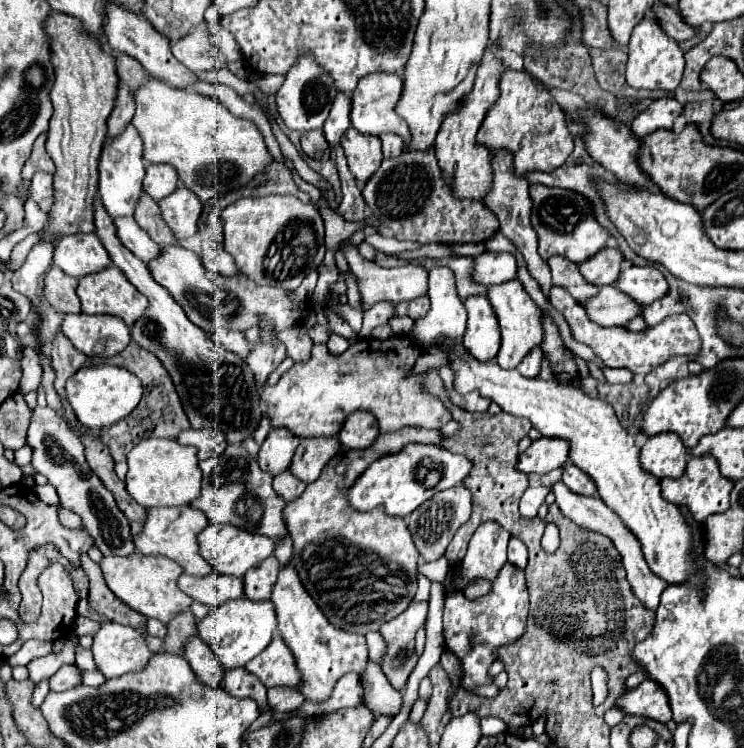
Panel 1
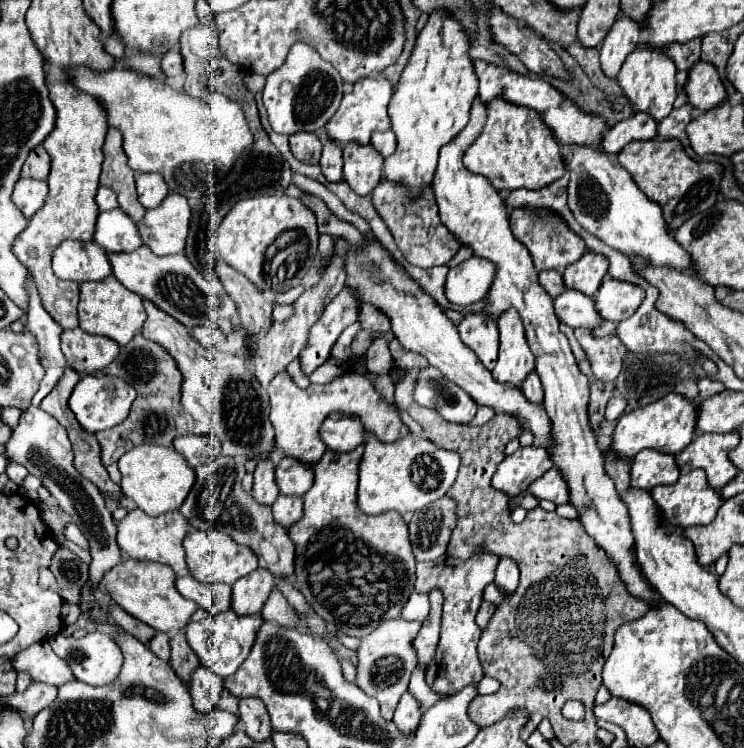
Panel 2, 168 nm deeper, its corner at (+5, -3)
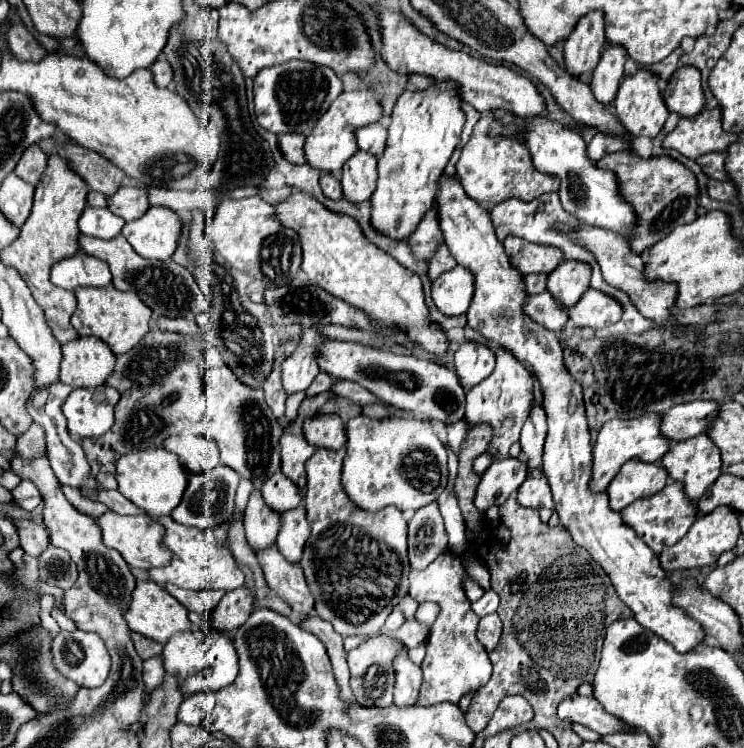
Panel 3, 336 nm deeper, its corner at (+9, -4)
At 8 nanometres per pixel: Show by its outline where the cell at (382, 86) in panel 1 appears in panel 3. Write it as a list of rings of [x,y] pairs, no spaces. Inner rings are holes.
[[[365,88],[365,90],[357,90],[357,92],[343,92],[329,106],[329,110],[319,118],[319,122],[315,124],[315,128],[307,136],[307,142],[305,142],[307,162],[311,166],[319,168],[321,172],[339,170],[343,166],[343,162],[347,162],[347,158],[353,156],[355,150],[357,150],[357,138],[355,138],[357,128],[369,126],[373,122],[379,122],[381,116],[383,116],[383,106],[375,98],[373,90]]]

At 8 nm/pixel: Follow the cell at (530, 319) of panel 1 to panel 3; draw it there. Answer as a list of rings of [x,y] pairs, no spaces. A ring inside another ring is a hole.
[[[497,346],[497,366],[489,378],[467,390],[467,412],[465,418],[469,424],[487,422],[495,426],[493,442],[489,444],[489,452],[493,452],[495,460],[509,456],[509,446],[519,440],[521,426],[529,416],[529,406],[533,402],[533,378],[529,370],[509,352],[507,348]]]

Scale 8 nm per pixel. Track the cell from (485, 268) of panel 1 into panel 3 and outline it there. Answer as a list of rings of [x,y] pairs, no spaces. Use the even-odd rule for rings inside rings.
[[[455,266],[453,270],[447,270],[437,280],[433,280],[431,298],[443,314],[459,316],[469,308],[473,290],[473,274],[463,266]]]

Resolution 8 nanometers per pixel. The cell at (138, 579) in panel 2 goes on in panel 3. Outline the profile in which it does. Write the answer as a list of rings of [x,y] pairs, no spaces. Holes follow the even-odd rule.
[[[145,580],[145,582],[137,582],[133,594],[131,594],[131,602],[129,608],[125,610],[125,622],[133,632],[139,632],[147,638],[153,638],[161,644],[165,644],[175,632],[181,630],[189,630],[189,618],[187,618],[187,608],[181,606],[181,602],[177,602],[165,588],[161,588],[159,584]]]

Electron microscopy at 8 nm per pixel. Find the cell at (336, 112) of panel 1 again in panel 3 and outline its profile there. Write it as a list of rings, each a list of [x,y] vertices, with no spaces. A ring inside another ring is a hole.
[[[323,172],[323,174],[321,174],[321,190],[323,190],[329,198],[341,198],[341,196],[343,196],[339,180],[337,180],[333,174],[329,174],[329,172]]]

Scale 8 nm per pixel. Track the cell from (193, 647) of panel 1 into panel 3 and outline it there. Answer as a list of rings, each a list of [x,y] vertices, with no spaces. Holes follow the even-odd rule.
[[[201,692],[201,694],[191,694],[183,700],[177,718],[185,724],[201,724],[201,720],[213,712],[215,706],[215,692]]]

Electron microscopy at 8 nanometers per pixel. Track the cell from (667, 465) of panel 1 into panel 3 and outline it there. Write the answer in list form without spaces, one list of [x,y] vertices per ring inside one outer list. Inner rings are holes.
[[[631,458],[623,464],[619,474],[609,484],[609,504],[613,510],[623,510],[631,502],[643,496],[653,496],[667,484],[667,470],[659,464],[647,464],[639,458]]]

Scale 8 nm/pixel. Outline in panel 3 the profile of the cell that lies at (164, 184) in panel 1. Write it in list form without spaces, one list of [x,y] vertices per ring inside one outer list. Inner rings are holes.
[[[127,184],[121,190],[117,190],[117,194],[113,194],[109,198],[109,210],[113,210],[113,214],[121,216],[125,222],[137,220],[141,218],[149,208],[149,198],[147,198],[147,190]]]

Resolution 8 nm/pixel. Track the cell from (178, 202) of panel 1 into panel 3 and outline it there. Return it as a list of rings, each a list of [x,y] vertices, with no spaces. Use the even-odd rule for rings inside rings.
[[[151,206],[145,216],[127,222],[123,236],[143,258],[169,260],[181,236],[181,216],[167,206]]]

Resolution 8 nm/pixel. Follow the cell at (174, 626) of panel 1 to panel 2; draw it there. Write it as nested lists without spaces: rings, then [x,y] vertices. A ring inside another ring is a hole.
[[[179,631],[171,637],[171,659],[169,659],[171,669],[177,673],[177,677],[181,677],[181,681],[185,681],[189,685],[191,673],[193,669],[199,667],[197,655],[189,649],[187,639],[185,639],[185,631]]]

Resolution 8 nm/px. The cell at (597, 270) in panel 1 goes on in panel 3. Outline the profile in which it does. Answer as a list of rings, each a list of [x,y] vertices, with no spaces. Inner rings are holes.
[[[565,260],[549,274],[547,290],[555,294],[555,298],[563,306],[571,308],[587,292],[589,280],[591,280],[589,264],[577,262],[577,260]]]

